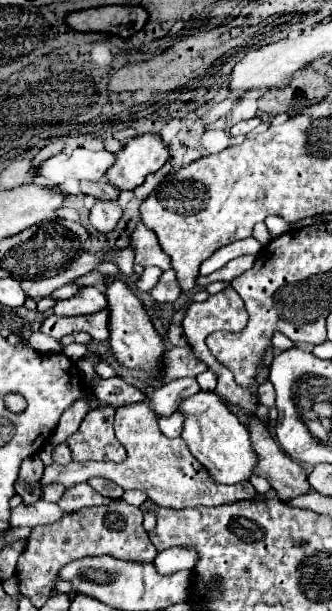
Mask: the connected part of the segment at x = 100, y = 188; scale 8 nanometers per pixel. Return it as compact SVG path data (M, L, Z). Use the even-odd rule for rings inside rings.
M102 178L100 182L81 181L80 190L86 196L92 196L96 200L108 200L108 202L114 202L120 196L120 192L112 184L108 184L106 178Z

